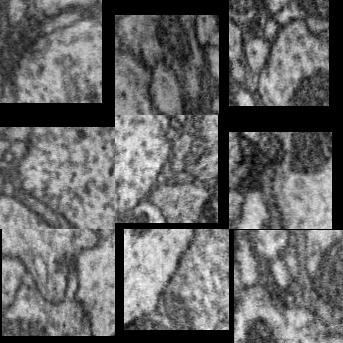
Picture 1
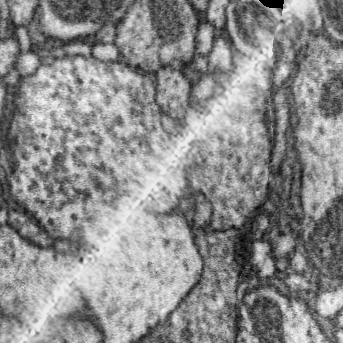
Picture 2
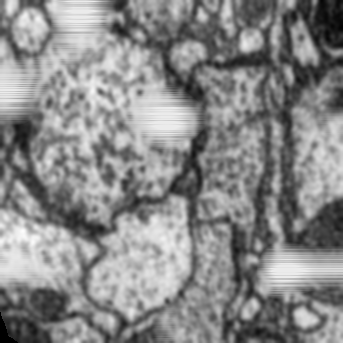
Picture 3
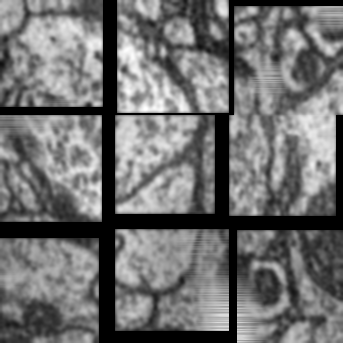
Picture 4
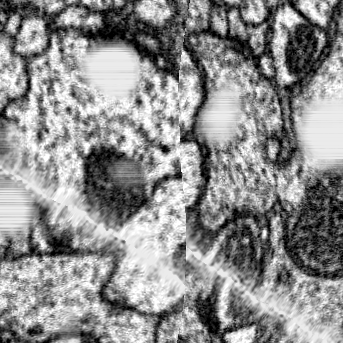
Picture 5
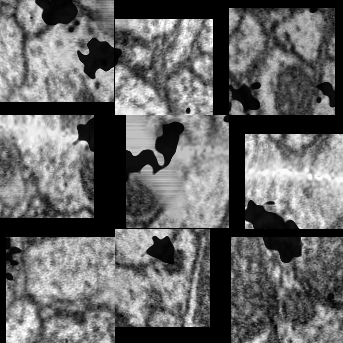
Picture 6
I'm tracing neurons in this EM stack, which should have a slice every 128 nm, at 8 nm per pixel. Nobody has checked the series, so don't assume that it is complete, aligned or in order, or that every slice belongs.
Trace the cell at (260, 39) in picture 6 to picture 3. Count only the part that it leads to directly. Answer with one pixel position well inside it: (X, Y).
(251, 42)

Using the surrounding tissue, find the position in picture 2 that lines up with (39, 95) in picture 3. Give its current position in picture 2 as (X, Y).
(24, 120)

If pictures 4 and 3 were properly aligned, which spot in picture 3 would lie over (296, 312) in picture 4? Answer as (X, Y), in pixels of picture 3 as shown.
(274, 309)

